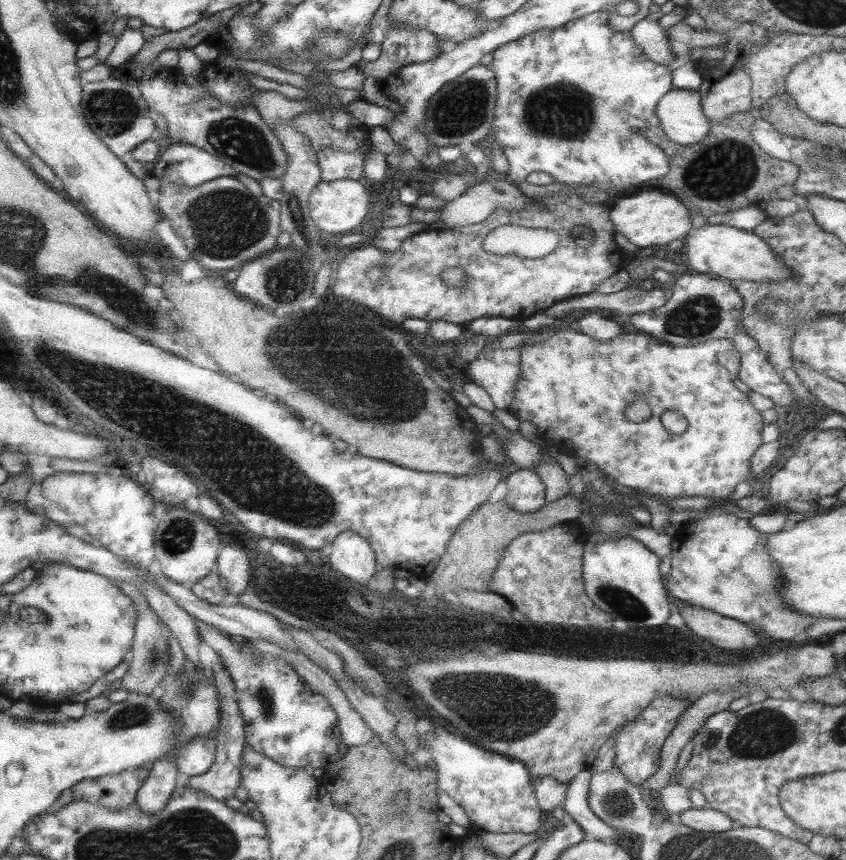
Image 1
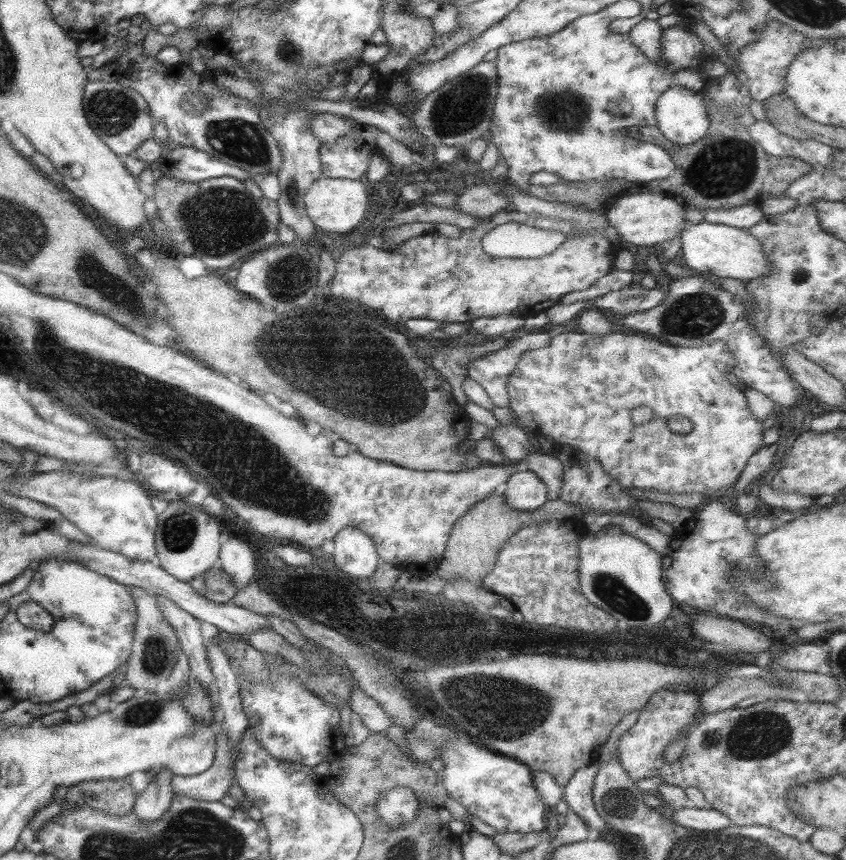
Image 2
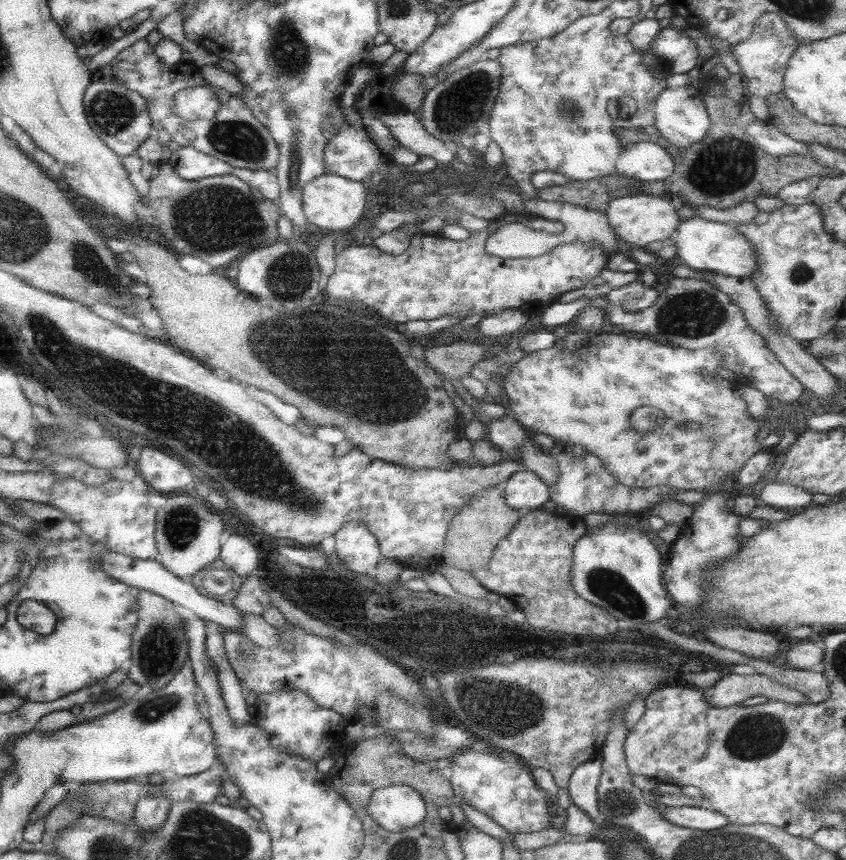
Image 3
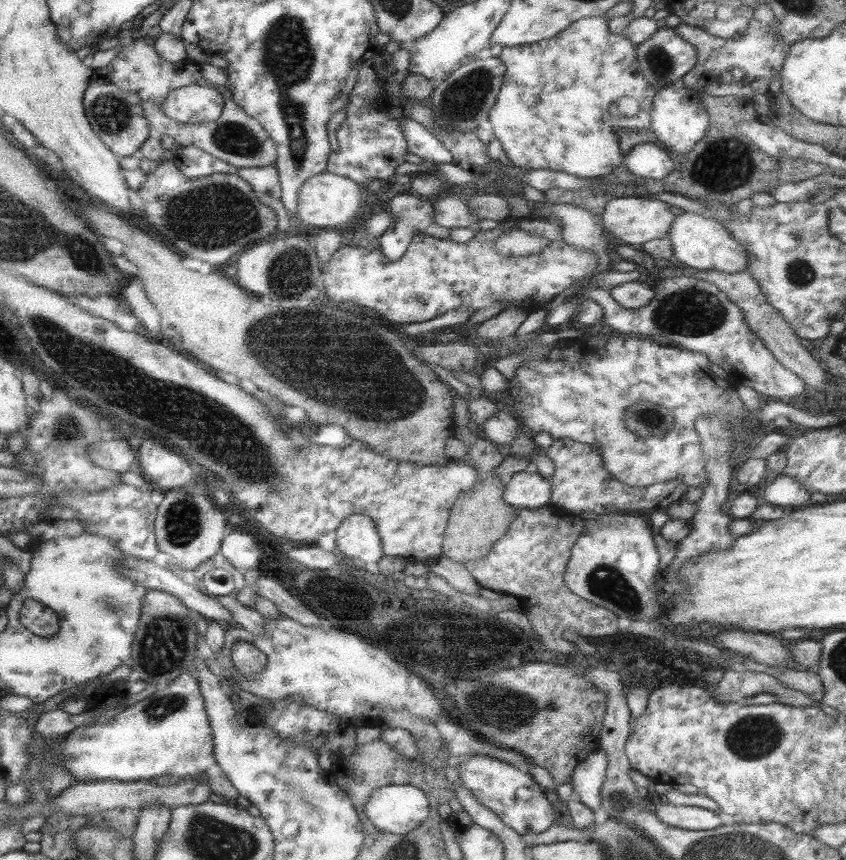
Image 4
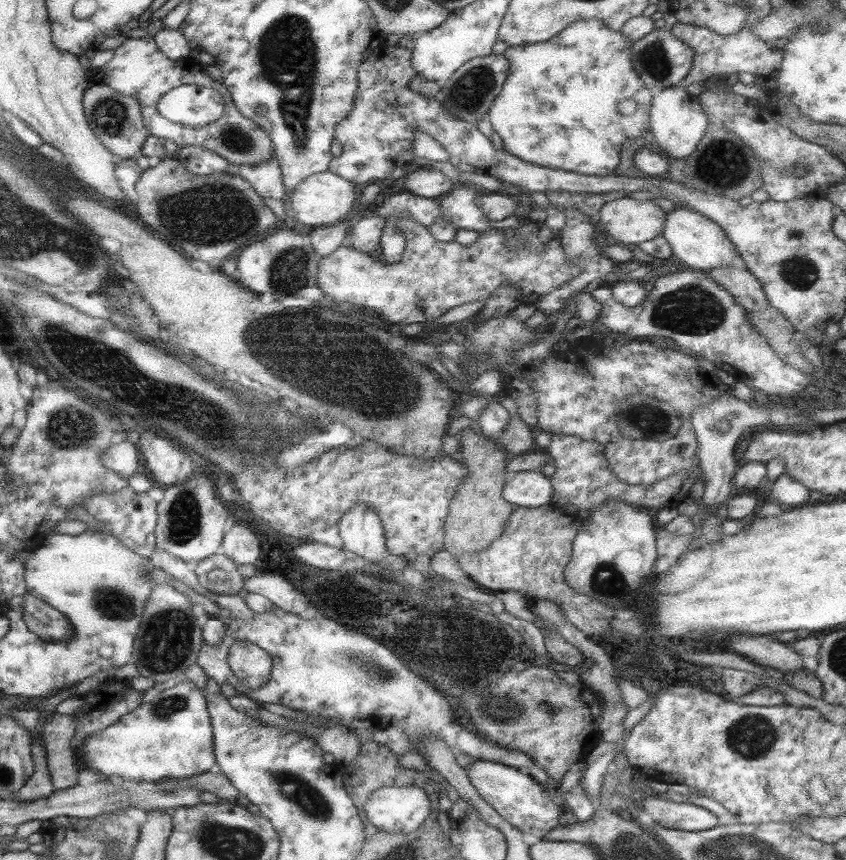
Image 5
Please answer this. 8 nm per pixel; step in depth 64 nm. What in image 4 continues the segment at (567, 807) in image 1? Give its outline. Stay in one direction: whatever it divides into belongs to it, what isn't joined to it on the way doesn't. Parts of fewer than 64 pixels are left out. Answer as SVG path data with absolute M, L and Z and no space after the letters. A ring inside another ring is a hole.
M601 748L590 752L585 760L574 765L571 782L574 798L589 807L591 812L602 807L600 802L600 786L605 780L607 755Z

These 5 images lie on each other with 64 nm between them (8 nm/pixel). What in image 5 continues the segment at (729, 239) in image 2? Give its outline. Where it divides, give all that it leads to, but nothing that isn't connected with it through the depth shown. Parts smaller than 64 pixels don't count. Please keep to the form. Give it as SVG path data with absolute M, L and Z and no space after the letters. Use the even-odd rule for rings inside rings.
M675 206L673 210L664 212L660 235L669 245L670 253L675 260L679 260L697 271L708 272L717 267L734 266L739 263L738 254L731 241L727 240L723 230L702 214L689 209Z

